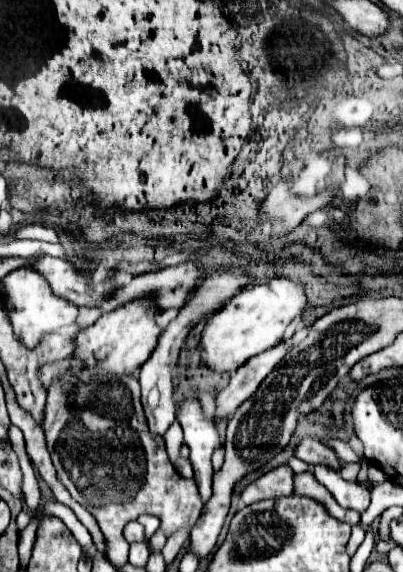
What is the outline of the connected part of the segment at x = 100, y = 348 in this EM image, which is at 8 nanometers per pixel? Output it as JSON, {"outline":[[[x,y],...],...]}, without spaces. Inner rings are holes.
{"outline":[[[141,296],[123,304],[111,312],[105,312],[93,326],[83,330],[77,336],[77,352],[73,356],[81,358],[89,370],[109,372],[109,374],[131,374],[135,372],[157,346],[163,328],[155,322],[155,316],[161,314],[155,296]]]}

